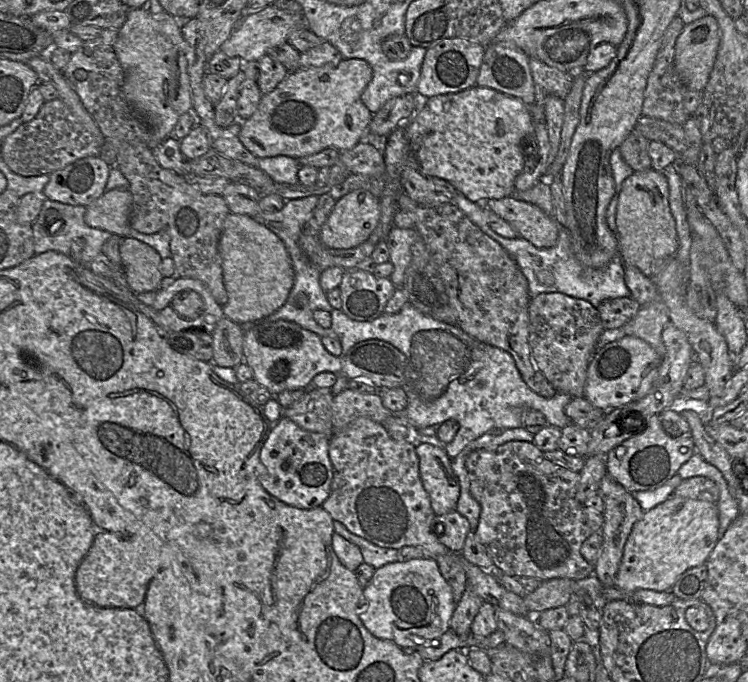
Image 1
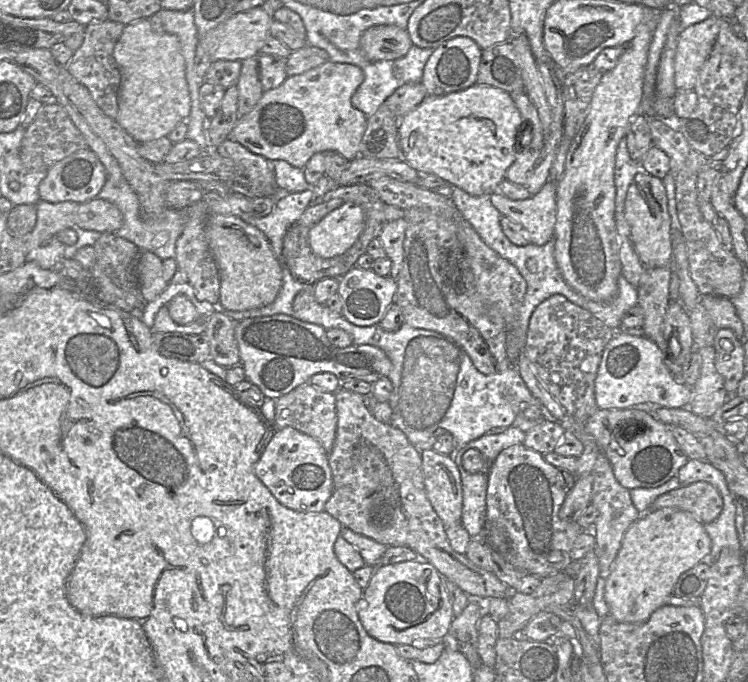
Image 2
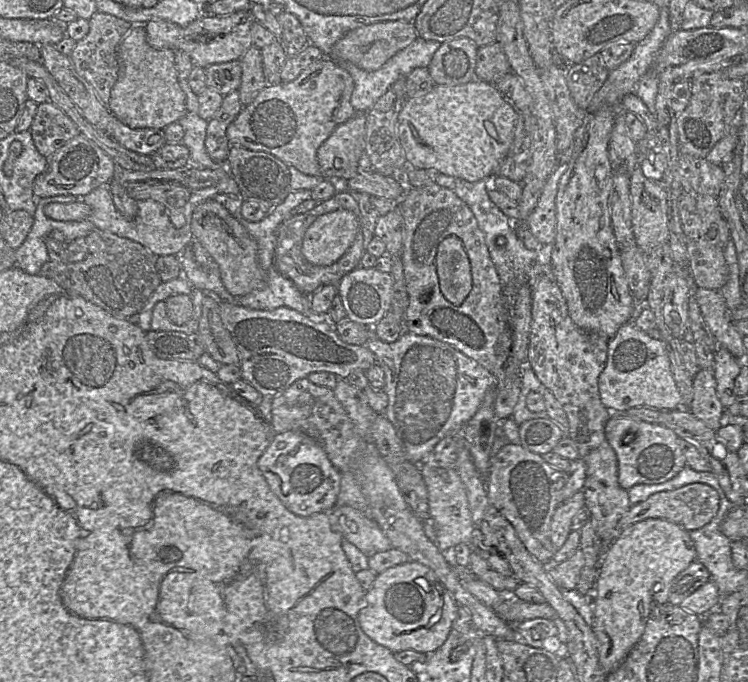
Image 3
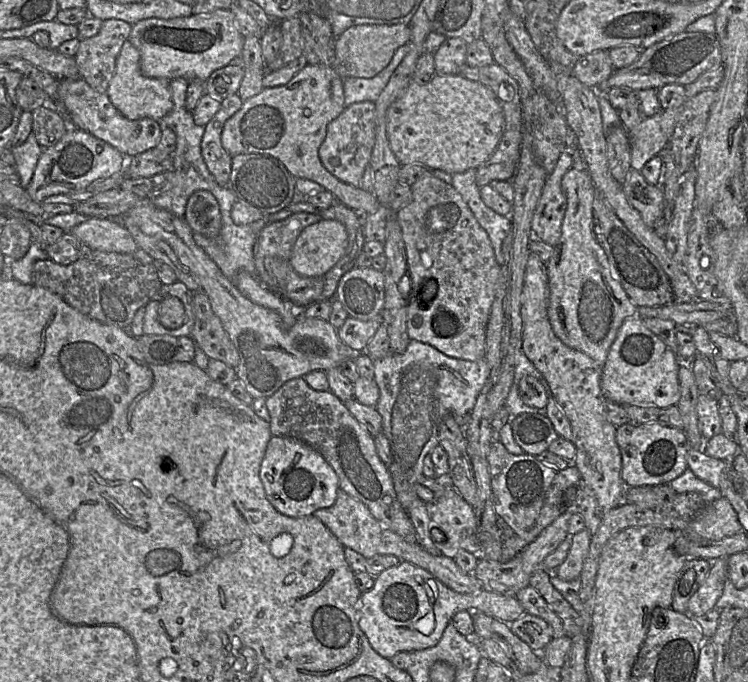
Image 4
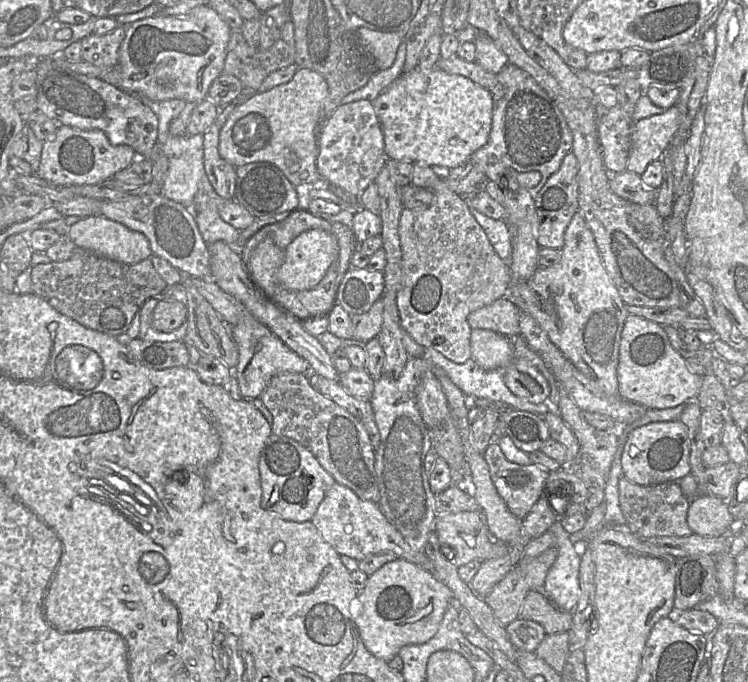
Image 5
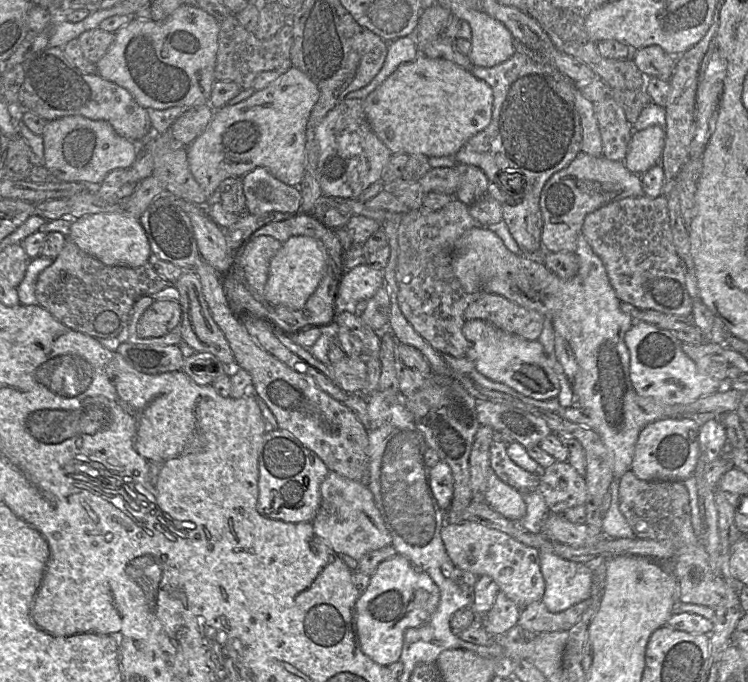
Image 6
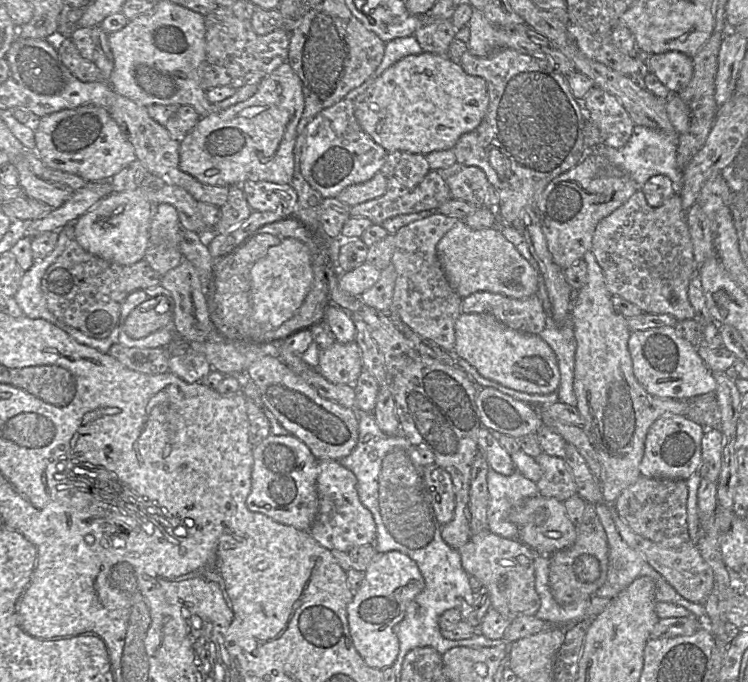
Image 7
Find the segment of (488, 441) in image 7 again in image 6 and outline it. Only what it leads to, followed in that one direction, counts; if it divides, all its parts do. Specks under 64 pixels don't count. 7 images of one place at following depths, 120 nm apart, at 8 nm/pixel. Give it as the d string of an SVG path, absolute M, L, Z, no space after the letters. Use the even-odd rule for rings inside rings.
M499 441L490 445L490 466L493 473L507 485L516 489L521 494L526 494L538 489L539 473L531 473L516 465L508 456L506 446Z

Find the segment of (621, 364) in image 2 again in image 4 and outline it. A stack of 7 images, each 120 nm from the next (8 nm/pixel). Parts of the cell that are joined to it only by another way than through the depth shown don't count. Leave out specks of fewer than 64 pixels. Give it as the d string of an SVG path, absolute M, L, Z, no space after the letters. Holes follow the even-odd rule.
M634 316L623 322L610 347L602 367L601 391L607 401L617 405L668 408L677 405L681 397L678 369L674 353Z

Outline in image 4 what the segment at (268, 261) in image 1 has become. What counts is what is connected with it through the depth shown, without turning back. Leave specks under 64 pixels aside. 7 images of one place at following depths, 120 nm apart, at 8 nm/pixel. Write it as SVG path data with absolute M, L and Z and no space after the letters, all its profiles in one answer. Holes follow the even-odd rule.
M198 190L191 195L184 218L194 232L208 238L216 237L221 230L220 206L208 190Z

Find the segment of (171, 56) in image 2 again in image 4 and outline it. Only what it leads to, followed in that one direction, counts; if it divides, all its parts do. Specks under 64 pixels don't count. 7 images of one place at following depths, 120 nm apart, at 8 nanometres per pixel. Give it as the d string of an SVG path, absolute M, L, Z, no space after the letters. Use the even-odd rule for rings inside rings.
M126 40L116 60L115 72L109 83L107 95L114 107L130 120L152 118L160 121L173 108L171 81L144 76L140 70L140 60L139 51Z

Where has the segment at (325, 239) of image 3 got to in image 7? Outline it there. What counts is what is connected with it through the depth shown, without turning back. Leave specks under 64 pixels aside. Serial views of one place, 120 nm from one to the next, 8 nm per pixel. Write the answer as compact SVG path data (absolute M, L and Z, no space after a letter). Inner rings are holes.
M283 239L278 245L270 247L266 255L253 265L250 277L253 320L263 329L275 330L297 312L311 288L314 274L310 249L298 239Z

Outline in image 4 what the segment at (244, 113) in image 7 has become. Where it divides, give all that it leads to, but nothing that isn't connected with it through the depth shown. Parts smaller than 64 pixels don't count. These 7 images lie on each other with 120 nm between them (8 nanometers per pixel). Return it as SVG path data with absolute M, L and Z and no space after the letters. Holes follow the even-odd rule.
M307 64L286 85L264 88L259 94L243 102L242 107L225 124L221 135L224 149L231 155L266 154L281 161L294 178L308 179L320 184L331 192L336 201L346 205L359 214L376 212L381 204L374 193L367 192L339 180L322 164L319 147L324 141L328 124L345 109L342 77L332 68L324 65Z

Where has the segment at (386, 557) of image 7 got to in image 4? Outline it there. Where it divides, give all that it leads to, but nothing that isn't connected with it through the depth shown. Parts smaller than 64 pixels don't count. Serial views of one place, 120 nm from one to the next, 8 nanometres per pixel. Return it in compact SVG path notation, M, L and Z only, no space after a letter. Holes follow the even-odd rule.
M401 561L397 565L382 571L375 577L371 589L360 597L358 623L372 648L382 657L390 659L399 652L412 652L435 646L441 639L452 617L460 611L482 612L488 616L510 624L525 614L525 610L516 596L503 595L481 590L477 593L459 593L444 585L428 571Z

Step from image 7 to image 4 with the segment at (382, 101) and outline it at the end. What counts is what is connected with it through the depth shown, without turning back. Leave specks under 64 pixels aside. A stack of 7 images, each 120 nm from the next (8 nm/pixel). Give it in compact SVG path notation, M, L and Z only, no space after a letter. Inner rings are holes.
M434 74L432 79L424 84L411 81L405 92L387 110L387 134L391 150L401 165L419 164L429 170L442 170L451 175L462 173L470 169L477 169L487 161L496 150L504 131L503 109L498 103L493 91L480 82L469 80L460 74Z

